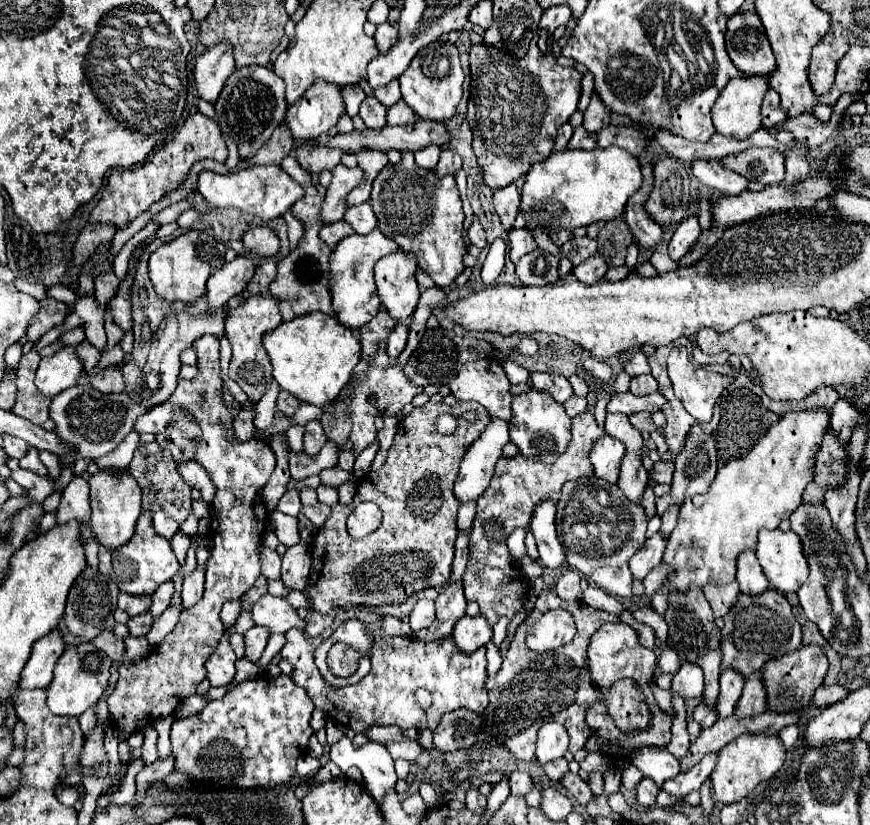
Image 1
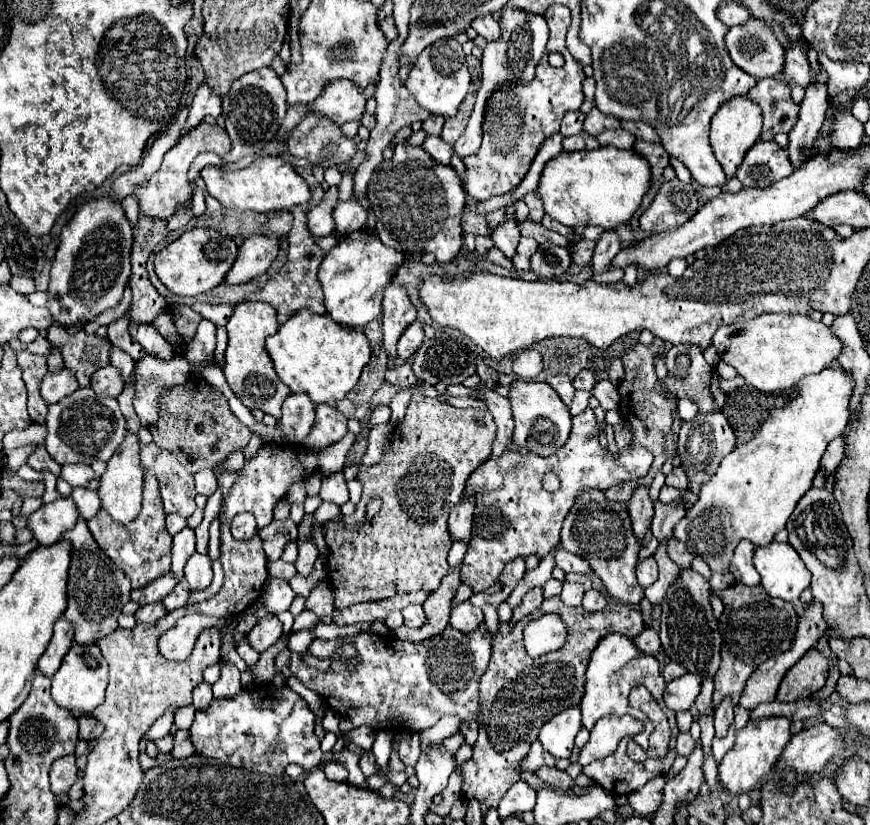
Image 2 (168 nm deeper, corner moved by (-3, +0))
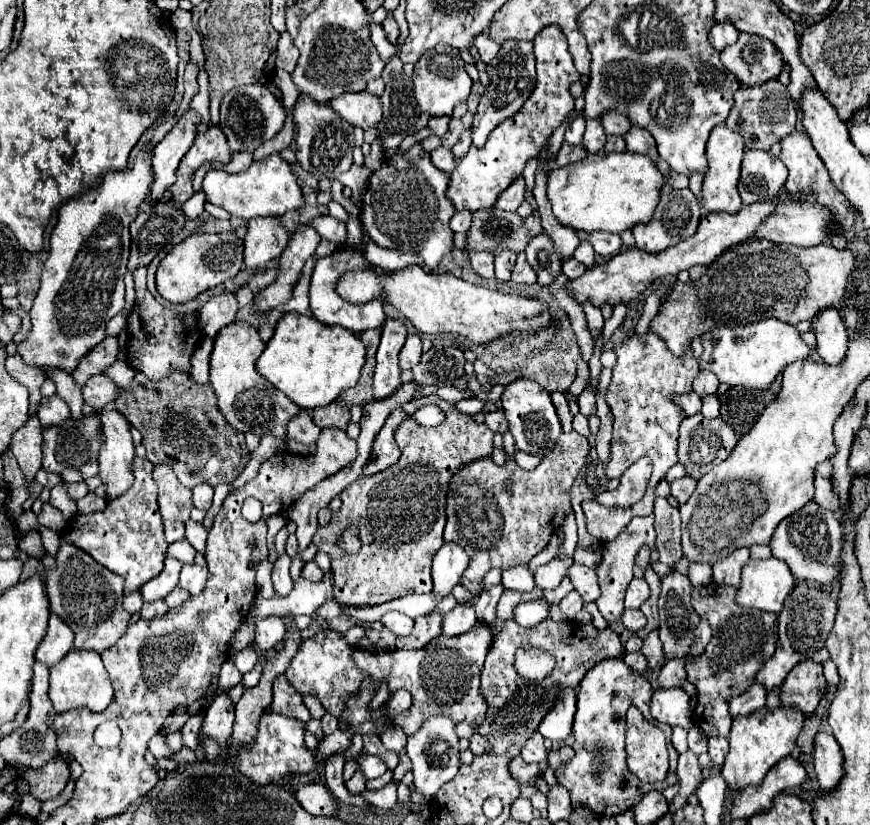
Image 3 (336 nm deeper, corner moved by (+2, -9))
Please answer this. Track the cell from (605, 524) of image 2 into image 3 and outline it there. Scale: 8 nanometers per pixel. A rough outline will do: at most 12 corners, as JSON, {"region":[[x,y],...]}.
{"region":[[624,610],[622,624],[628,632],[646,626],[640,610]]}

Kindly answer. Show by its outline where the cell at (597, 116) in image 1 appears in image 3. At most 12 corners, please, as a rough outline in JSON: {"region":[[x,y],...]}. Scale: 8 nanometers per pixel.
{"region":[[586,118],[582,146],[596,154],[606,144],[600,120]]}

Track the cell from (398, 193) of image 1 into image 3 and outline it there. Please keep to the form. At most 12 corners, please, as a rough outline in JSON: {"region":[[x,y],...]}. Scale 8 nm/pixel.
{"region":[[420,144],[368,180],[364,232],[422,254],[454,248],[448,174]]}

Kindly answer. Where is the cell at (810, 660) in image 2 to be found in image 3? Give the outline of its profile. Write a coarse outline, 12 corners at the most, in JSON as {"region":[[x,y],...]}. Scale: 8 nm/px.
{"region":[[804,660],[782,684],[784,706],[814,714],[826,692],[822,664]]}

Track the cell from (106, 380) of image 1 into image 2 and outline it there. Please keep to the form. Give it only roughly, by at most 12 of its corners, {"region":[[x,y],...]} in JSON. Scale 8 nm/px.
{"region":[[107,365],[91,375],[99,395],[117,397],[125,387],[119,369]]}

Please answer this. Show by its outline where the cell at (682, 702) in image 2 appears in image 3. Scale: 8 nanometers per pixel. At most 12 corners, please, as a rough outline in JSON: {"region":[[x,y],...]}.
{"region":[[656,688],[656,722],[690,730],[690,698],[682,688]]}

